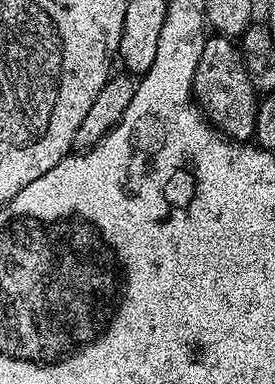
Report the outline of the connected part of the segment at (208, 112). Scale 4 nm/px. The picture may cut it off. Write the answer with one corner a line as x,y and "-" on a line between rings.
208,35
205,50
201,50
201,58
197,58
197,70
193,74
193,99
208,124
218,132
240,142
254,137
257,93
249,82
240,45
232,37

